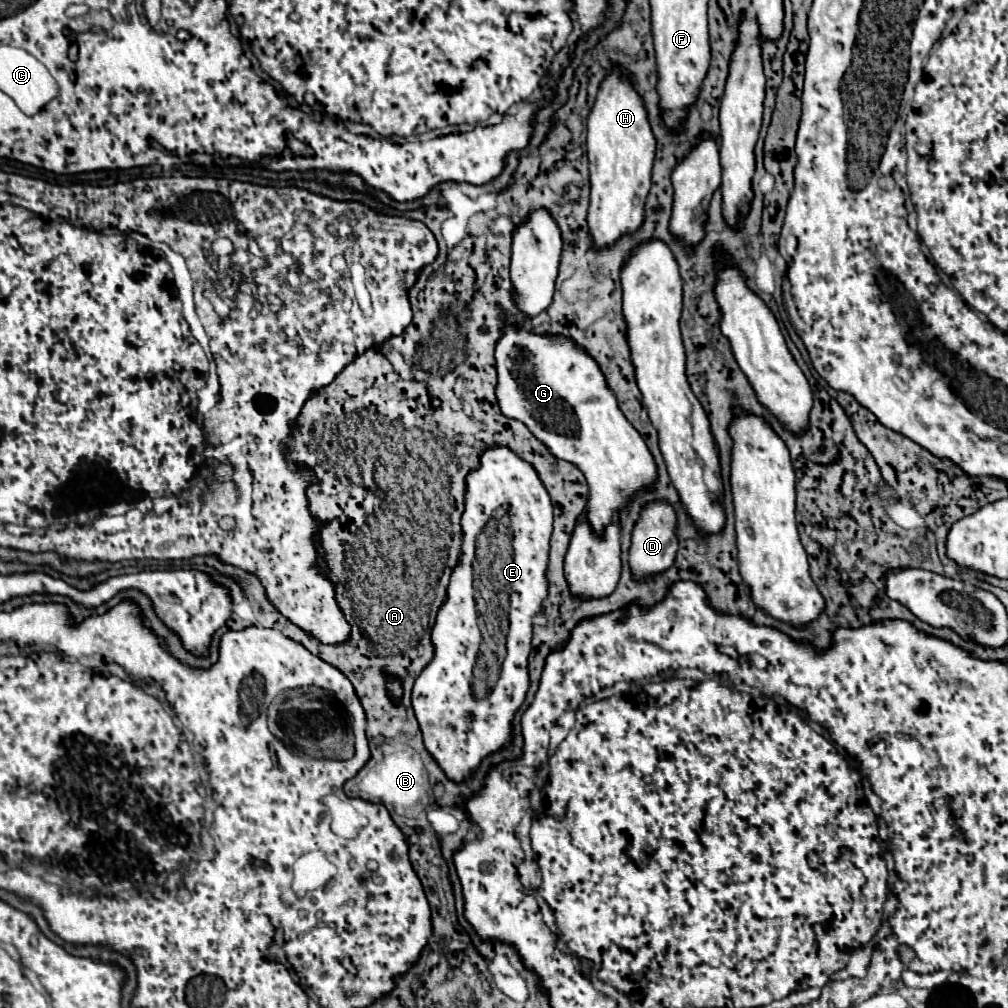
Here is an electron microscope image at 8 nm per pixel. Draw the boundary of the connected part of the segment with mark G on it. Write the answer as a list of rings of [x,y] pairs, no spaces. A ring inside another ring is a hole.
[[[504,320],[504,324],[502,324],[502,336],[500,336],[498,342],[496,342],[494,358],[496,358],[496,370],[498,370],[498,382],[496,382],[496,390],[494,390],[494,392],[496,392],[496,400],[498,400],[498,408],[500,408],[502,416],[512,418],[512,420],[520,420],[524,426],[528,426],[528,430],[536,436],[536,440],[540,440],[540,442],[544,442],[544,446],[548,446],[548,450],[550,450],[552,456],[562,458],[562,460],[566,460],[566,462],[574,462],[574,464],[584,472],[586,482],[588,482],[588,486],[590,486],[586,516],[588,516],[592,528],[594,528],[596,532],[602,532],[604,526],[608,526],[610,522],[618,520],[618,510],[630,500],[630,496],[632,496],[636,490],[640,490],[640,488],[644,488],[644,486],[648,486],[648,484],[654,482],[654,478],[656,478],[656,464],[654,464],[654,458],[652,458],[652,454],[648,452],[648,446],[644,444],[642,436],[634,430],[634,426],[626,420],[624,412],[620,410],[618,400],[616,400],[614,392],[610,390],[608,382],[604,382],[604,372],[600,370],[598,362],[596,362],[590,354],[584,354],[584,350],[580,350],[580,346],[576,346],[576,342],[572,342],[572,338],[564,338],[564,334],[536,334],[536,332],[532,332],[530,328],[526,328],[524,324],[510,324],[510,322],[506,322],[506,320]]]

